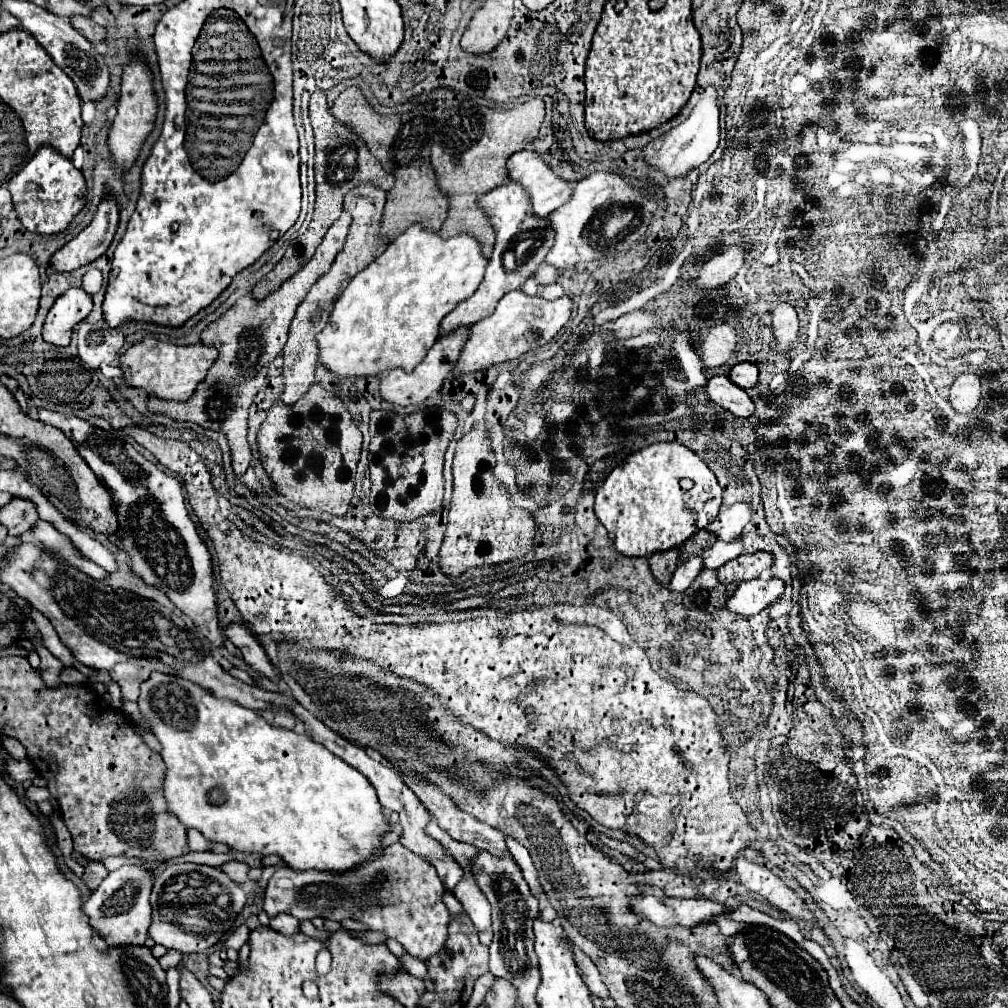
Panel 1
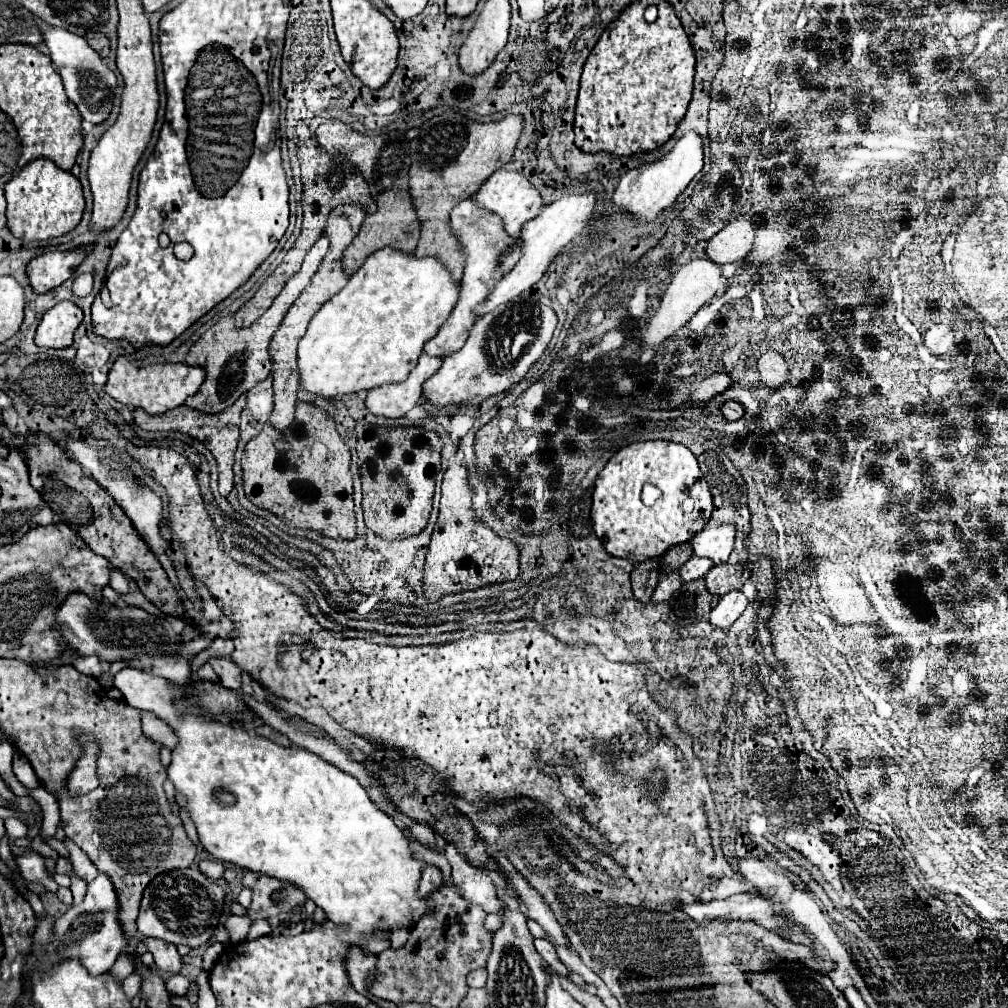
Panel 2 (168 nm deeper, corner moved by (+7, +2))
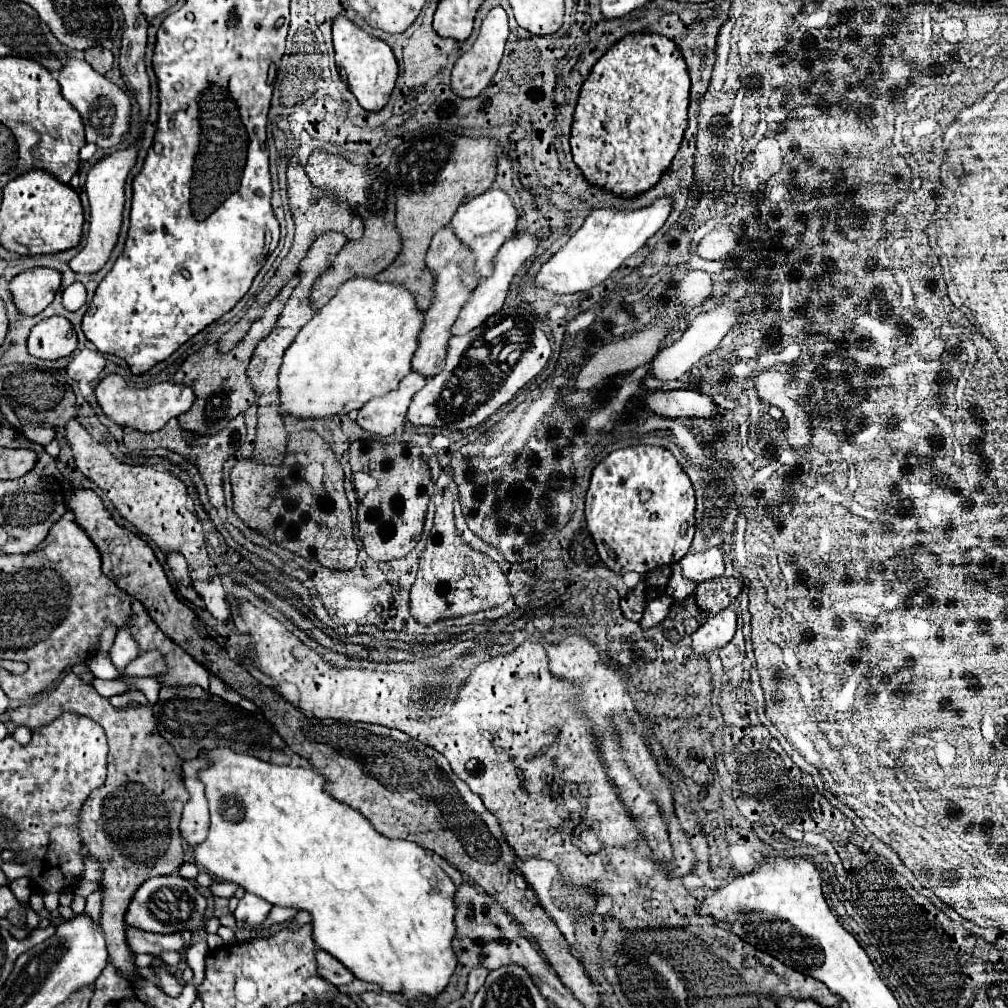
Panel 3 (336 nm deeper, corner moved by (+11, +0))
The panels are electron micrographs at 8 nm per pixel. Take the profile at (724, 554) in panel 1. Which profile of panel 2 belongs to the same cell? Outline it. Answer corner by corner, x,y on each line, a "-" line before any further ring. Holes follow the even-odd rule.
691,556
681,568
679,568
679,576
683,582
691,582
697,578
703,578
709,568
713,566
713,562
709,558
699,558
699,556

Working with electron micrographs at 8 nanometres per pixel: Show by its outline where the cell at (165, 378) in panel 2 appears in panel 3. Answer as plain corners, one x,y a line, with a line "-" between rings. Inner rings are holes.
109,374
97,384
95,398
101,410
117,424
129,426
141,432
155,432
155,430
161,430
171,418
179,416
181,412
187,412
195,400
195,394
191,386
175,384
175,382
159,382
139,390
139,388
131,388
119,374

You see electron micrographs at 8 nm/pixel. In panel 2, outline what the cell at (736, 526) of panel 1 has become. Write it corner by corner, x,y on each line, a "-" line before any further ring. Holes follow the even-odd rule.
705,526
693,540
691,548
695,556
705,556
713,560
713,564
723,564
729,560
733,550
735,526

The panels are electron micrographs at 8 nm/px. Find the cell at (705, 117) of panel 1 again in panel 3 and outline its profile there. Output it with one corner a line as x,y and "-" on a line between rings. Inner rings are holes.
659,196
649,206
629,212
619,212
617,208
599,208
593,210
583,226
573,234
573,238
555,252
537,272
535,282
555,294
573,294
585,292
601,284
615,268
619,268
631,254
635,254
647,238
651,238
671,214
671,198

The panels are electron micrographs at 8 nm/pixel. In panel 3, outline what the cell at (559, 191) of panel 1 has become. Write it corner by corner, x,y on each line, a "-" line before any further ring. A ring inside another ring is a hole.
489,188
487,192
475,196
473,200
465,202
457,210
457,214
453,216
449,226
467,246
471,246
471,250
475,252
475,258
477,258
475,272
465,278
465,284
469,284
469,288
475,288
479,278
487,278
493,274
493,258
495,258
497,250
501,248
501,244
517,232
517,222
519,222
517,206
515,206
513,198
501,188

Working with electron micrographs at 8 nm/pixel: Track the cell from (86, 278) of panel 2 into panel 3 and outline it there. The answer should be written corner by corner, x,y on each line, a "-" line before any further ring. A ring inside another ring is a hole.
73,282
63,290
63,306
67,310
79,310
85,304
85,298
87,298
87,290
81,282

